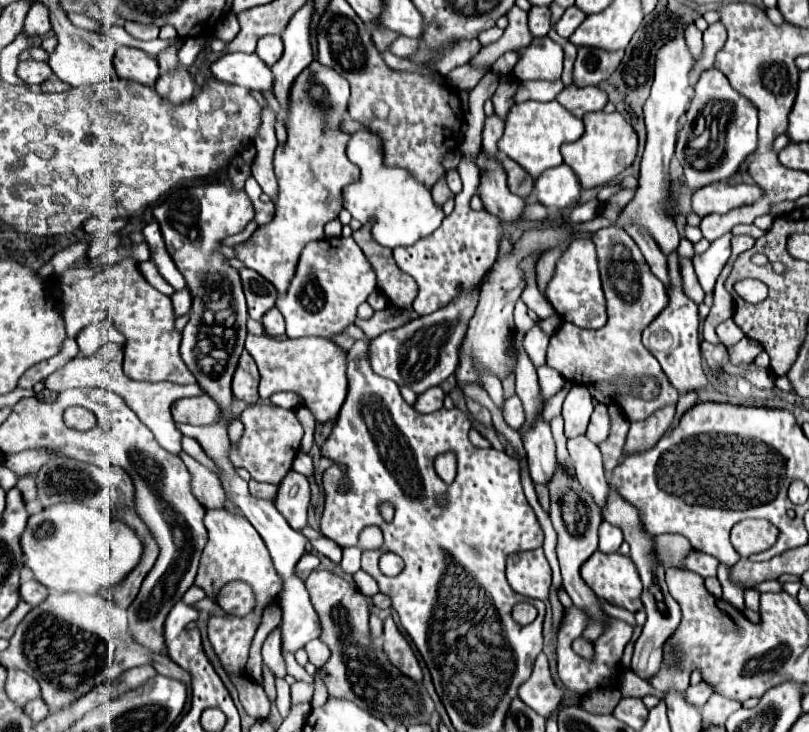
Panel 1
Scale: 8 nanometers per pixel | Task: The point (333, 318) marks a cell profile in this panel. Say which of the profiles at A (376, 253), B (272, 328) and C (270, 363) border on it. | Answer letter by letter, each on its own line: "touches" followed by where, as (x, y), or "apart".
A: touches (367, 259)
B: touches (284, 319)
C: touches (308, 336)

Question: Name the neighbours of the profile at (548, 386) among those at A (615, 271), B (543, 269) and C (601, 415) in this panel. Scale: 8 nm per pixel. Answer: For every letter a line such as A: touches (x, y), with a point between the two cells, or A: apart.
A: touches (556, 370)
B: apart
C: apart

